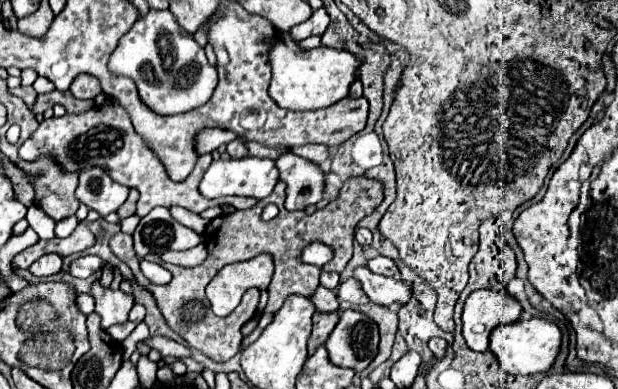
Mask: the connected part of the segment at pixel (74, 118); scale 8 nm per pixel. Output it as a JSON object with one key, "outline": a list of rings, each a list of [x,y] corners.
{"outline":[[[107,104],[101,108],[95,106],[83,114],[65,114],[61,118],[53,116],[49,120],[43,120],[39,124],[39,128],[31,134],[31,138],[27,138],[21,144],[19,156],[27,162],[35,162],[41,156],[49,156],[61,166],[63,172],[81,172],[81,170],[87,170],[93,166],[103,168],[117,184],[139,190],[137,212],[135,212],[139,218],[147,216],[155,206],[165,206],[165,208],[181,206],[195,214],[201,214],[203,210],[207,210],[211,206],[229,204],[235,210],[243,210],[243,208],[255,206],[255,202],[257,202],[253,198],[237,198],[237,196],[209,200],[199,194],[197,186],[199,186],[207,166],[211,164],[211,154],[203,154],[197,160],[193,172],[189,174],[189,178],[185,182],[169,180],[163,164],[151,152],[151,148],[145,144],[145,140],[135,132],[135,128],[129,120],[129,114],[119,104]]]}

